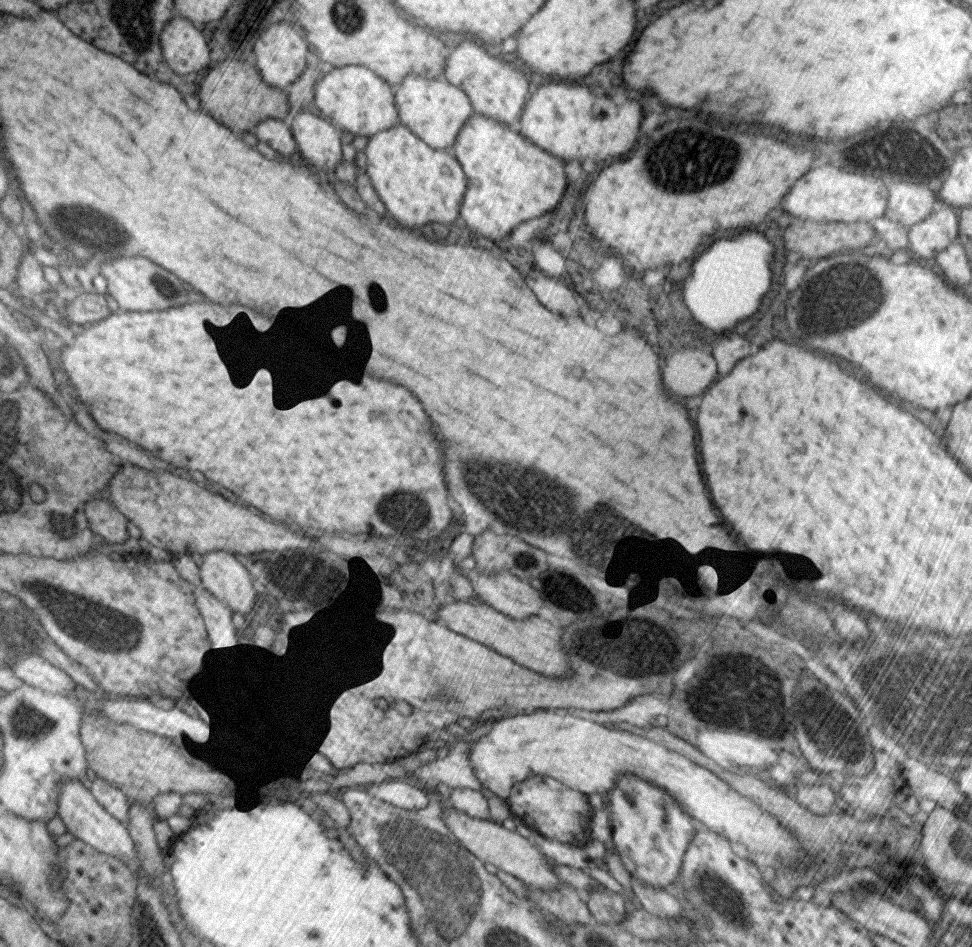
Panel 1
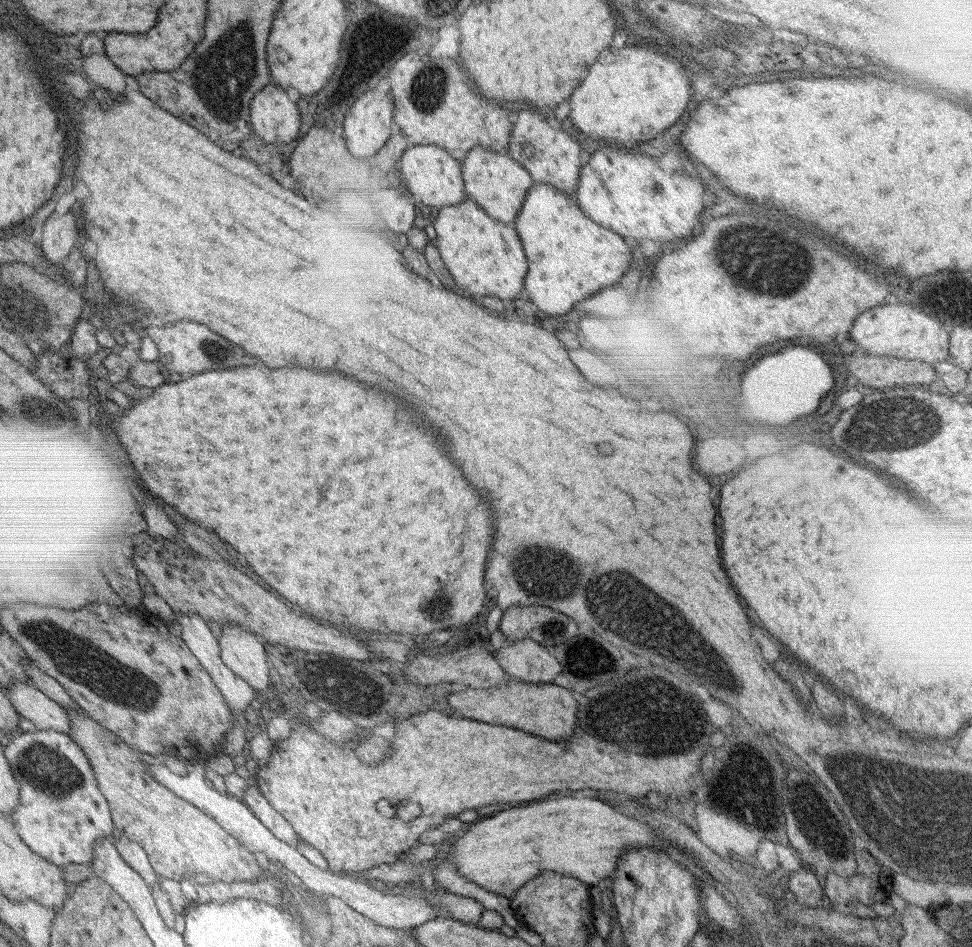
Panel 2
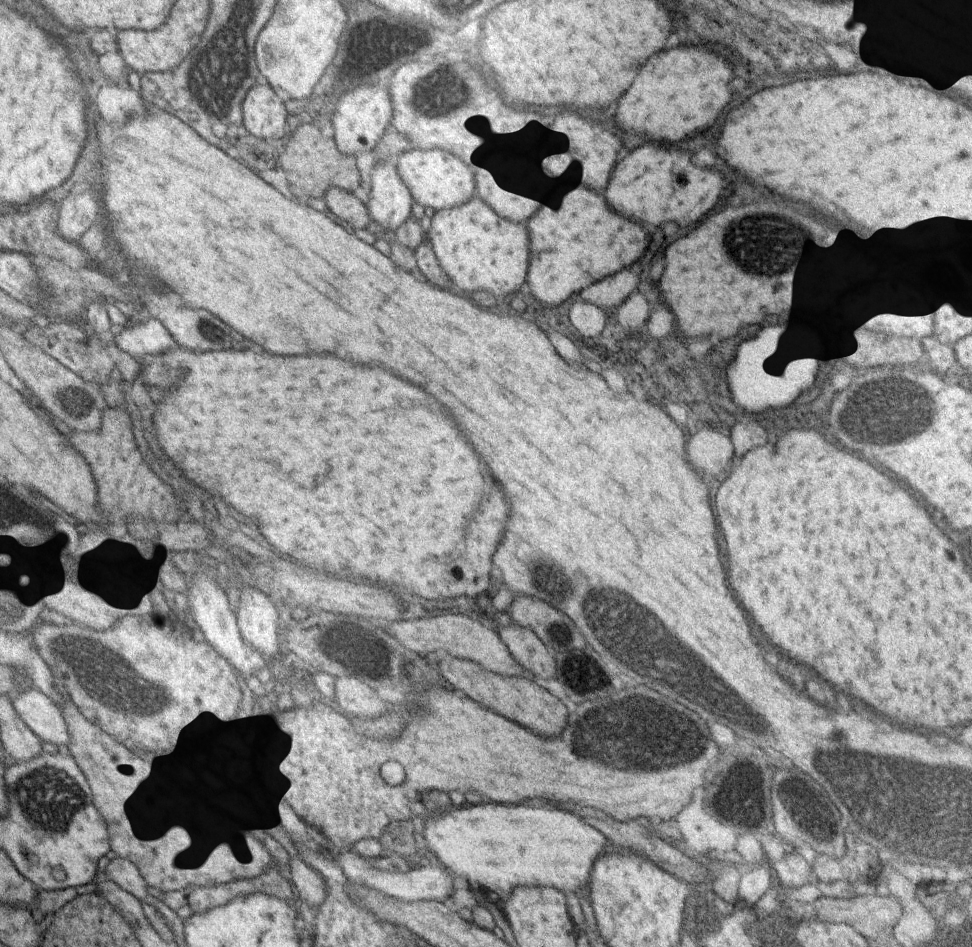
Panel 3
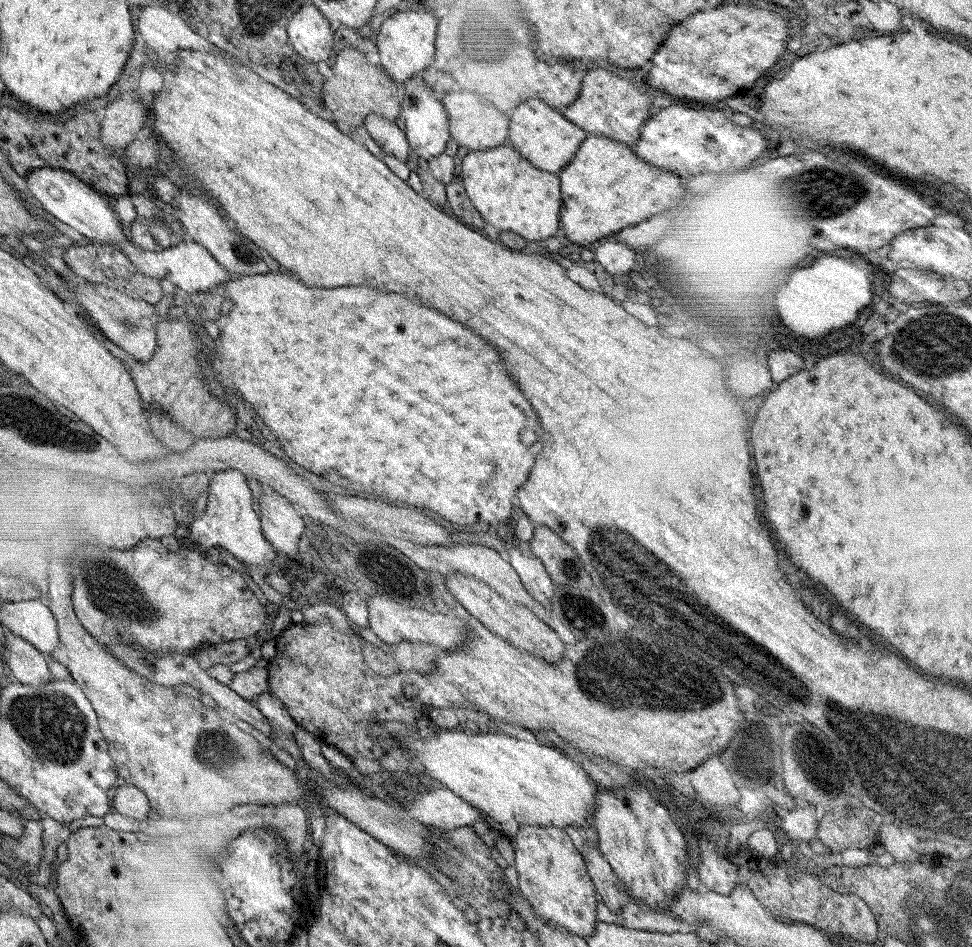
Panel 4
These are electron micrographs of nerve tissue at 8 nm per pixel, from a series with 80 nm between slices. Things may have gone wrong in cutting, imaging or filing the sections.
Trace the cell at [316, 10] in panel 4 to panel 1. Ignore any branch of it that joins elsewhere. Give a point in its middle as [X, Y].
[186, 51]

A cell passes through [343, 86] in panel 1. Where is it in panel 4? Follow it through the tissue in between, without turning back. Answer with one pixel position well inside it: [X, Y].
[474, 123]

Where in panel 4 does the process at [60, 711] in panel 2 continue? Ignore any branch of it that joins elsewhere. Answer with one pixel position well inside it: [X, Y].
[32, 621]

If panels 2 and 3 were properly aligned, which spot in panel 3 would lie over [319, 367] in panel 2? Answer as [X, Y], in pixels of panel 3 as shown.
[315, 357]

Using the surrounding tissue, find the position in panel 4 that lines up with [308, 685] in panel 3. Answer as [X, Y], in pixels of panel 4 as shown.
[334, 598]

